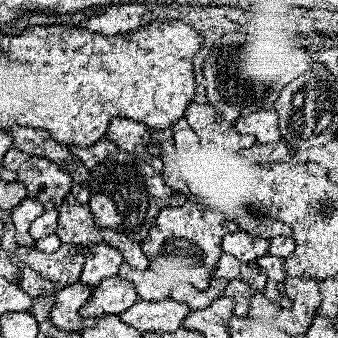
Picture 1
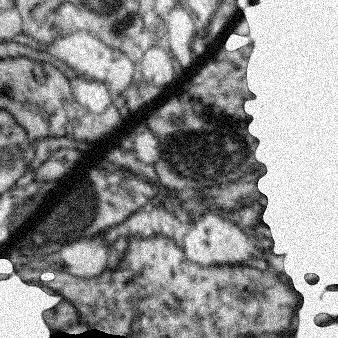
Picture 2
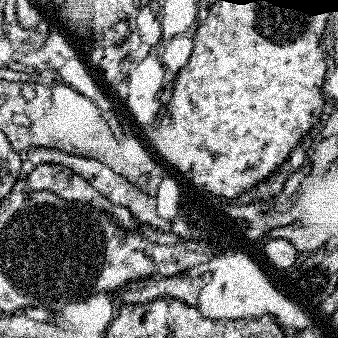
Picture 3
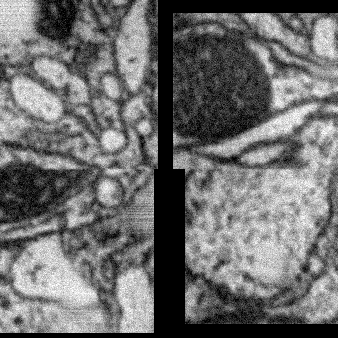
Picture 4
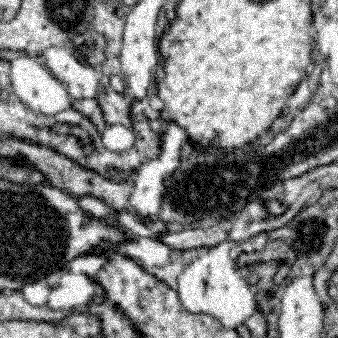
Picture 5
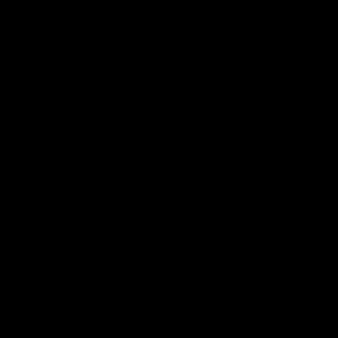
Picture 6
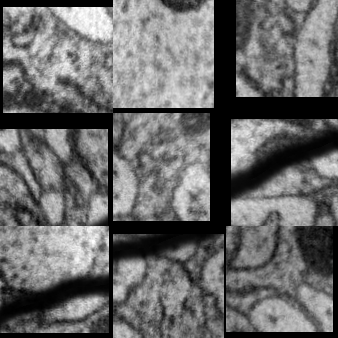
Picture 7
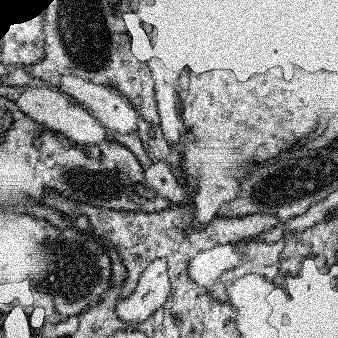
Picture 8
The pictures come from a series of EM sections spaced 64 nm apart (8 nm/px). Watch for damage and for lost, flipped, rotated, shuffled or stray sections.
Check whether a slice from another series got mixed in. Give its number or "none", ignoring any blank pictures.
1

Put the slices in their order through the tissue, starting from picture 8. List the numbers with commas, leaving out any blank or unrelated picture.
8, 7, 5, 4, 3, 2

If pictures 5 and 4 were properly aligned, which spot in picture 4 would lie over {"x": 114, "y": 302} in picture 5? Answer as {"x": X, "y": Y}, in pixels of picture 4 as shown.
{"x": 316, "y": 151}

